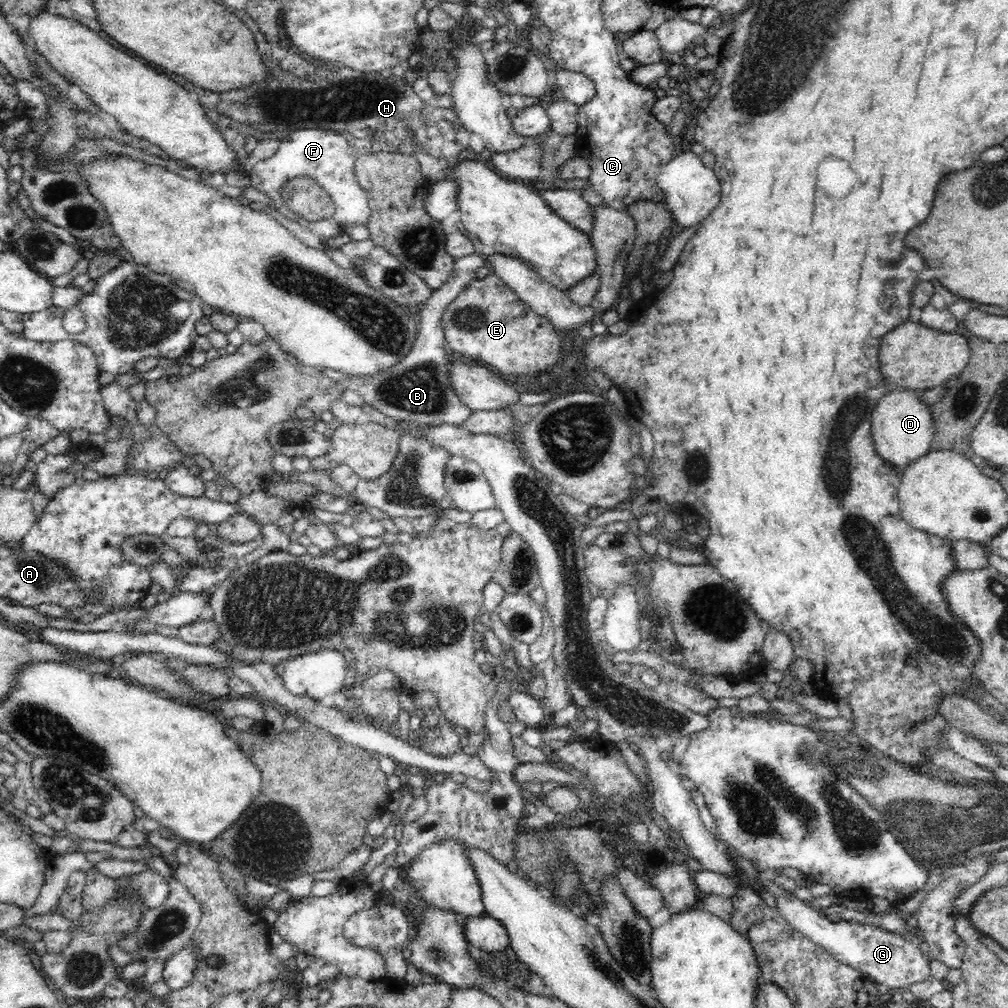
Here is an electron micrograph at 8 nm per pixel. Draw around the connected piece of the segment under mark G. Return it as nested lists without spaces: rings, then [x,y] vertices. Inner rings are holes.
[[[766,880],[768,894],[774,894],[778,900],[778,914],[797,932],[806,936],[816,945],[823,947],[838,962],[842,962],[859,970],[872,981],[884,984],[893,993],[905,995],[906,989],[916,983],[930,978],[930,961],[922,952],[916,939],[906,940],[902,934],[889,932],[882,927],[870,923],[842,919],[833,922],[822,912],[808,907],[802,900],[796,900],[792,893],[784,892],[778,884],[772,888],[774,880]]]

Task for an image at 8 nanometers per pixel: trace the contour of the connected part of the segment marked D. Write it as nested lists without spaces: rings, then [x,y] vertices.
[[[894,390],[880,398],[876,410],[872,412],[872,438],[880,458],[886,463],[896,466],[901,472],[914,463],[922,455],[932,451],[932,439],[935,426],[931,407],[923,402],[923,392],[908,390]]]

